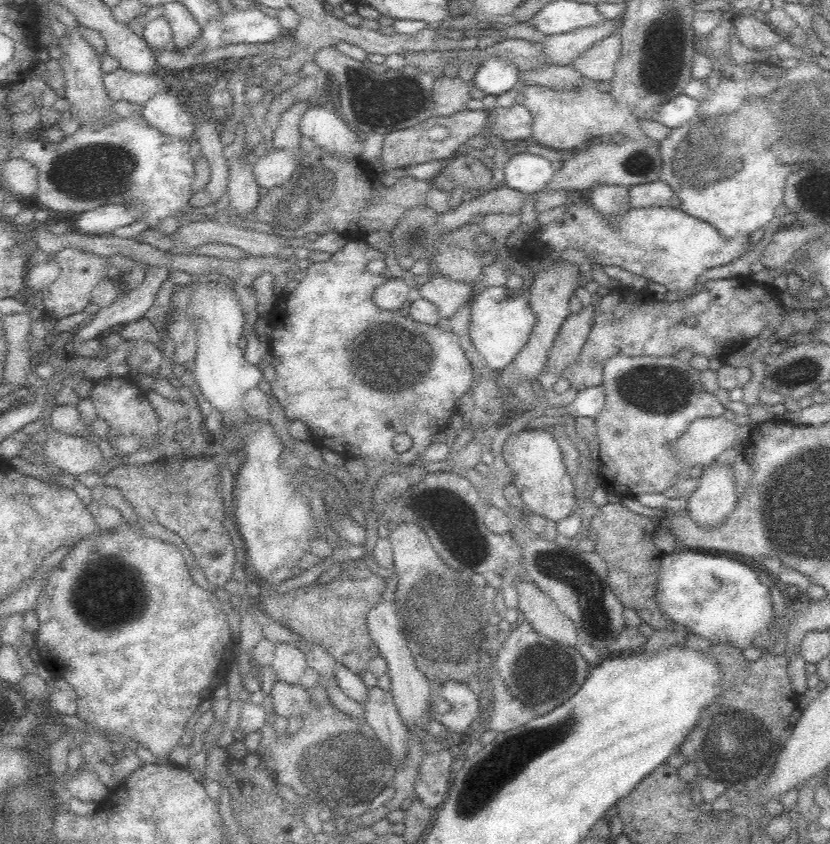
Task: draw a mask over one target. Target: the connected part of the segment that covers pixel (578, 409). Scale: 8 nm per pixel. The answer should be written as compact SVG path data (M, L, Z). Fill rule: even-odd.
M603 385L590 386L590 388L578 391L575 400L565 402L560 408L566 416L588 417L595 421L596 416L602 412L605 402Z

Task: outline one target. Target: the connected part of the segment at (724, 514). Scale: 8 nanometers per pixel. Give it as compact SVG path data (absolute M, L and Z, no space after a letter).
M717 460L703 468L699 482L691 486L691 496L687 500L686 511L696 524L704 528L712 528L712 526L718 526L720 522L724 522L732 514L732 510L738 502L736 487L739 484L733 471L732 465L718 463Z

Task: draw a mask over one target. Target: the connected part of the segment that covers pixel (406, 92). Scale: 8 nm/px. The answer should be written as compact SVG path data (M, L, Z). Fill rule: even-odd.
M327 46L316 52L313 58L320 69L332 74L338 81L340 118L359 134L367 132L384 133L404 130L430 118L435 104L432 98L437 74L424 72L416 67L406 65L400 70L376 69L365 67L358 60L346 56L335 46ZM366 124L366 126L360 126Z

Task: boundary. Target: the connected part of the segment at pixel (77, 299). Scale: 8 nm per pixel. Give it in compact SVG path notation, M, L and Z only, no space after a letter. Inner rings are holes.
M69 246L62 248L53 258L60 268L60 275L46 290L42 290L42 302L46 313L61 319L85 311L86 306L92 300L92 290L98 286L98 282L106 278L107 271L112 264L105 257Z

